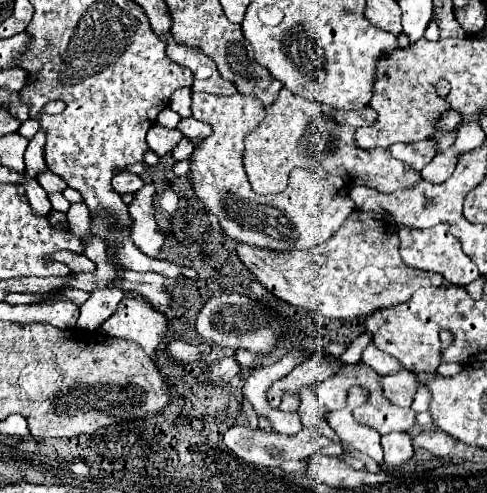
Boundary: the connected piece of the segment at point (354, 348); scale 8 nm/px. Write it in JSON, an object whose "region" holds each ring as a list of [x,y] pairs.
{"region":[[[362,333],[362,335],[356,337],[356,339],[348,345],[348,349],[340,355],[340,361],[344,361],[344,363],[360,363],[362,351],[364,351],[370,343],[372,343],[370,335],[368,335],[368,333]]]}

